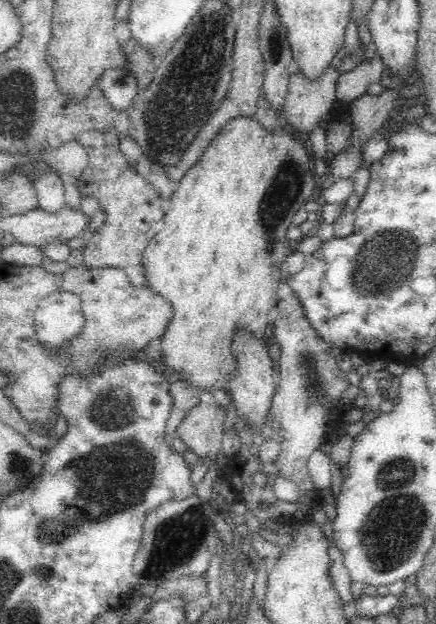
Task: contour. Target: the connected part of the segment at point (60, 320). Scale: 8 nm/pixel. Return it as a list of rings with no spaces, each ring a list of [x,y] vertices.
[[[54,292],[39,301],[34,312],[35,331],[45,351],[56,352],[66,340],[77,337],[84,326],[79,296]]]

